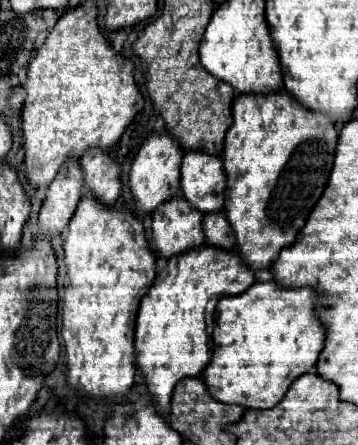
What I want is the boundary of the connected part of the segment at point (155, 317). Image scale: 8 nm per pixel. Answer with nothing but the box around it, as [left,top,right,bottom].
[136,245,254,417]

